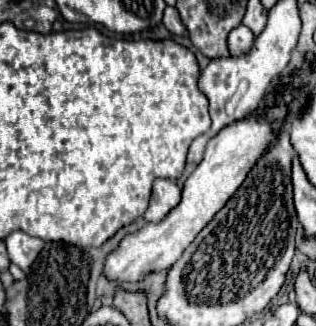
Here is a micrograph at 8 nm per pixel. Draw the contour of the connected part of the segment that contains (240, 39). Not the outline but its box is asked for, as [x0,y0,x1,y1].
[228,26,254,56]

